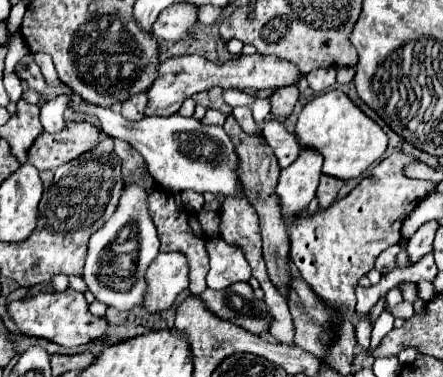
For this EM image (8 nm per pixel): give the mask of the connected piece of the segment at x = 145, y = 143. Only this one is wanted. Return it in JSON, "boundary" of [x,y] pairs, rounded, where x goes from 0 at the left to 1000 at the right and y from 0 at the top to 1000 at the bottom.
{"boundary":[[[59,143],[41,164],[45,207],[63,218],[72,239],[90,249],[86,281],[99,281],[108,265],[126,255],[153,255],[158,286],[181,302],[217,308],[226,324],[226,345],[253,366],[289,377],[298,393],[307,393],[334,440],[334,456],[384,509],[411,509],[411,504],[442,504],[442,509],[501,509],[510,520],[533,520],[546,504],[546,493],[533,493],[533,440],[537,419],[528,408],[528,387],[515,366],[515,355],[497,334],[460,334],[456,324],[438,313],[415,308],[379,308],[379,313],[321,313],[312,324],[284,324],[275,313],[266,286],[226,286],[194,265],[185,265],[176,249],[167,249],[158,233],[117,233],[104,223],[86,170],[72,159],[72,143]]]}

